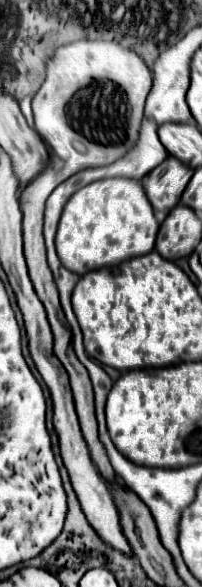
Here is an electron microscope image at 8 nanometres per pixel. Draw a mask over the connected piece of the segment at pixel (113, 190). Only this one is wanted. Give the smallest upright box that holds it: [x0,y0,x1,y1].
[56,180,158,276]

